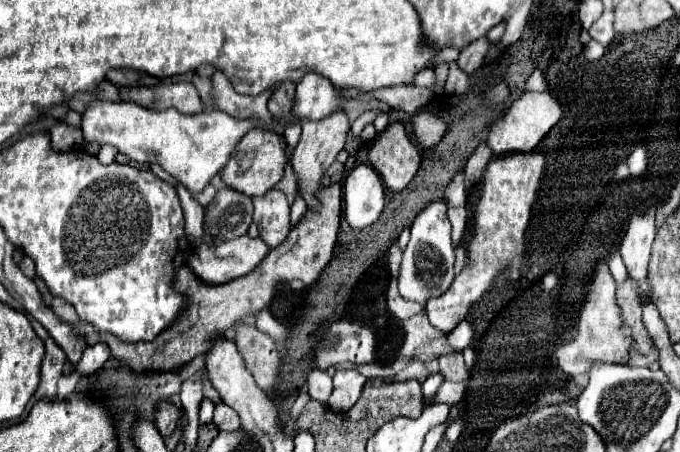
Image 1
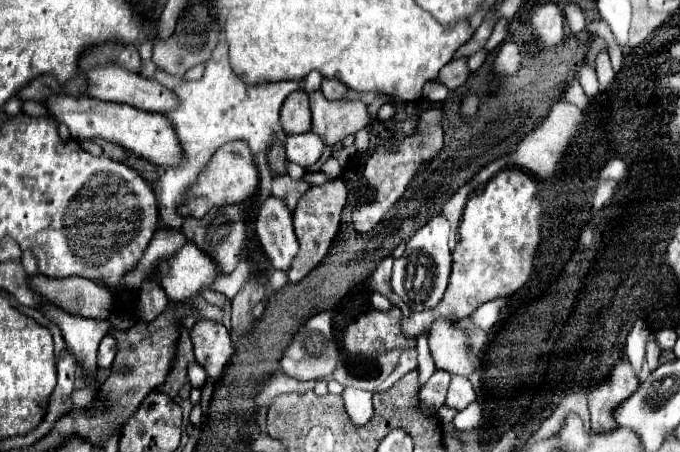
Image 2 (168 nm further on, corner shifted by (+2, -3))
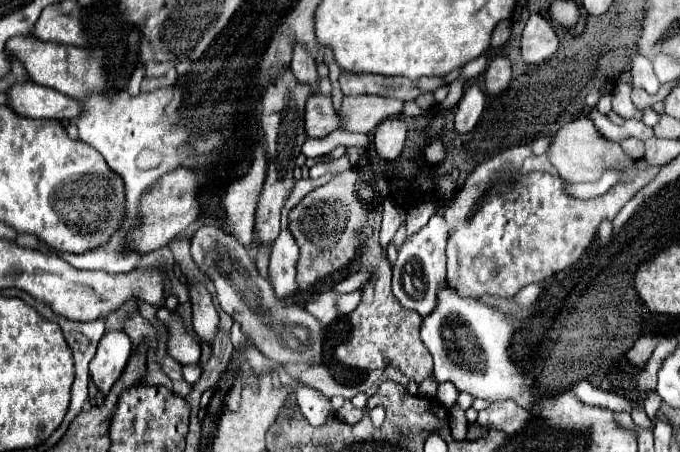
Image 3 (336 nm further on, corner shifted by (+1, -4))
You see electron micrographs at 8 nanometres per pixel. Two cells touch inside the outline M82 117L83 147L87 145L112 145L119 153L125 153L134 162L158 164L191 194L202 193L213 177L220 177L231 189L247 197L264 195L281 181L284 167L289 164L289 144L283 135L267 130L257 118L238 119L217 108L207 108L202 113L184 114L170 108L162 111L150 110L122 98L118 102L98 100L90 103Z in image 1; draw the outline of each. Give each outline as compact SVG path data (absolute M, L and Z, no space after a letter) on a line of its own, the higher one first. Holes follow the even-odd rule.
M122 98L118 102L98 100L90 103L82 117L83 147L112 145L134 162L158 164L191 194L202 193L235 151L247 131L265 128L257 118L238 119L217 108L202 113L184 114L170 108L150 110Z
M266 127L251 129L242 136L228 160L228 164L222 168L219 177L226 183L227 187L235 189L247 197L264 195L283 178L284 167L289 164L290 160L287 154L289 151L289 144L283 135L279 135L273 130L267 130Z

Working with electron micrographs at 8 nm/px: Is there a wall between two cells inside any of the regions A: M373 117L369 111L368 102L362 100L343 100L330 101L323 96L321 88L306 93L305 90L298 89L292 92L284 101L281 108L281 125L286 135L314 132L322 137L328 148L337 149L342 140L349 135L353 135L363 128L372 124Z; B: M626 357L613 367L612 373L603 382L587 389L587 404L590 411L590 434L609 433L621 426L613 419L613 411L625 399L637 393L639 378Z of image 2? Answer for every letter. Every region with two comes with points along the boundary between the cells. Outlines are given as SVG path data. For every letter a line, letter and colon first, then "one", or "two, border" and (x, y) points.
A: two, border (307, 93), (311, 116), (311, 131)
B: one

